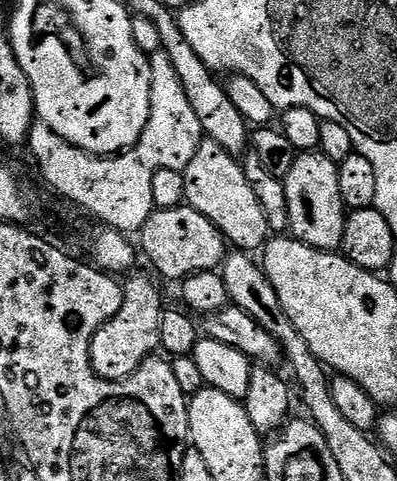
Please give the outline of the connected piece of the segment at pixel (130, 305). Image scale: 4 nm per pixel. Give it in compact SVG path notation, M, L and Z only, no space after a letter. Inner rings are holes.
M137 274L130 276L135 278L125 279L120 312L109 318L94 333L94 338L90 342L90 366L99 378L109 382L119 382L135 374L142 361L151 357L162 344L160 340L160 320L164 309L162 294L152 279Z

